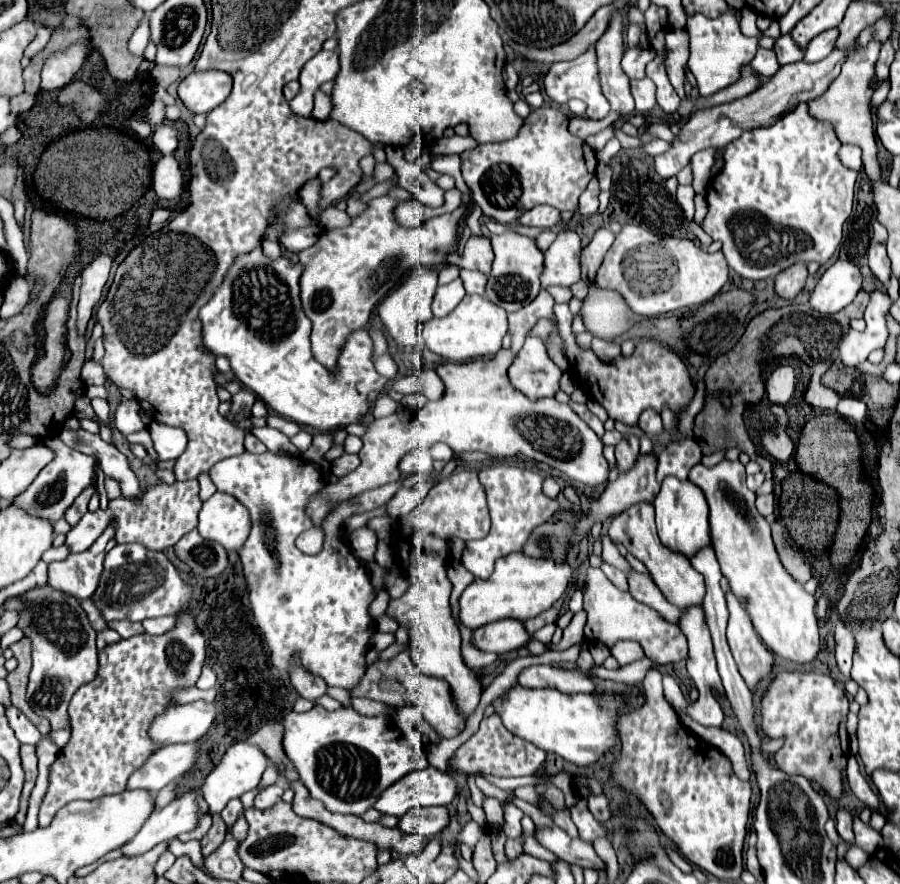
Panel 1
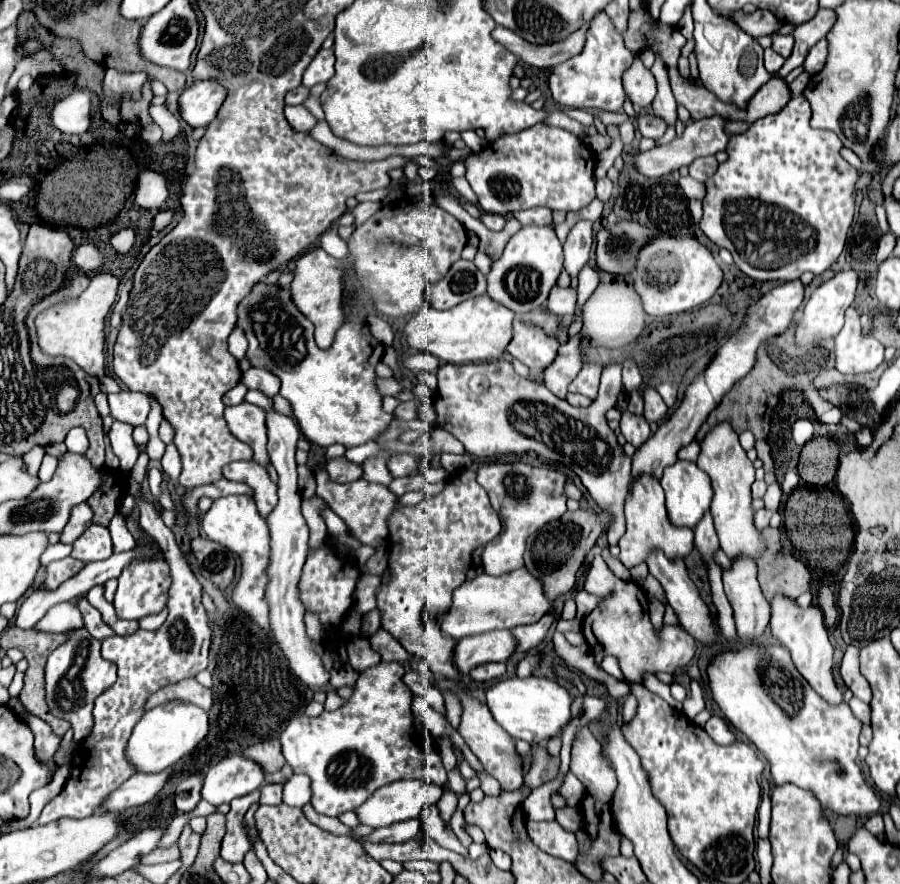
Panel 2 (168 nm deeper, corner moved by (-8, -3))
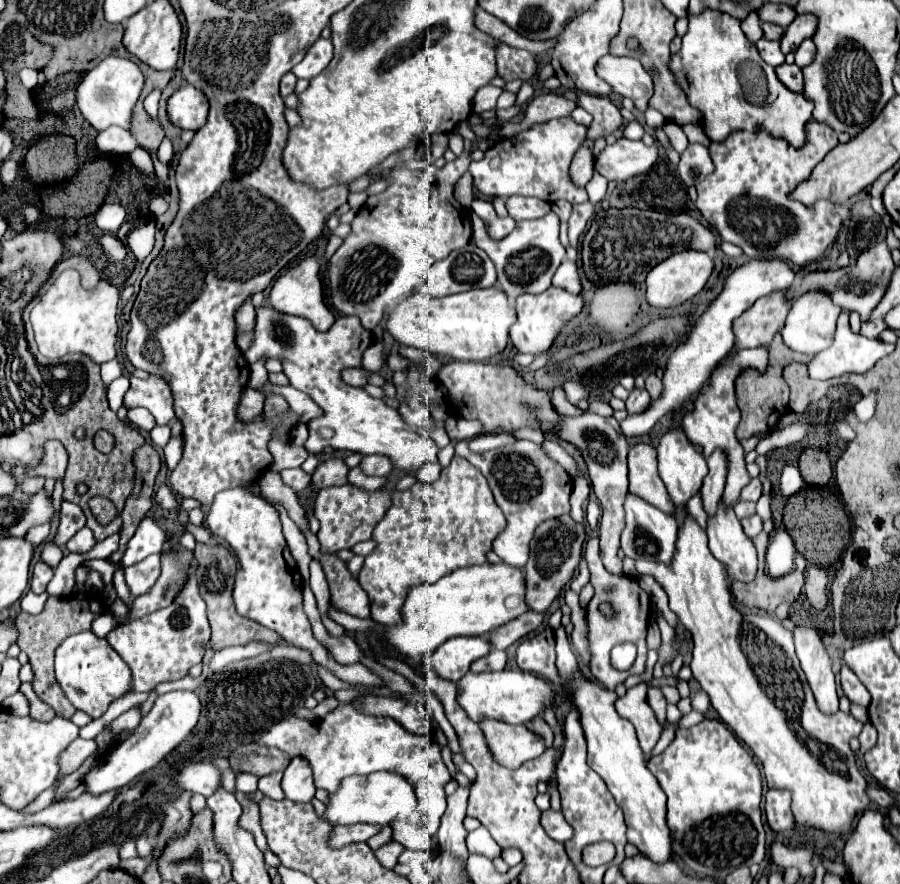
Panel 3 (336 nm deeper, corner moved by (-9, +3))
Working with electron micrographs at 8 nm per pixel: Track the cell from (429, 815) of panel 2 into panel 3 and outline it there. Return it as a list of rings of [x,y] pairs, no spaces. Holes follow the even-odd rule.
[[[354,700],[340,704],[336,710],[314,722],[298,716],[280,720],[260,740],[266,746],[276,746],[290,756],[306,758],[312,766],[316,788],[322,788],[328,794],[336,792],[336,788],[340,788],[340,780],[352,774],[372,774],[378,770],[398,772],[400,776],[414,782],[418,796],[417,811],[412,814],[414,818],[410,818],[409,824],[424,826],[428,834],[436,836],[446,808],[444,786],[450,782],[450,772],[444,766],[440,746],[432,736],[404,732],[404,728],[400,728],[396,720],[388,720],[388,716],[368,716],[362,710],[360,700]]]

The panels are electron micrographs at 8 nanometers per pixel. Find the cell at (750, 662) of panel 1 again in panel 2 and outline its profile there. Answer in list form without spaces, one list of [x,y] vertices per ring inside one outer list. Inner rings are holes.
[[[737,556],[735,560],[731,560],[731,568],[723,570],[723,586],[725,586],[725,594],[729,598],[729,604],[733,608],[735,626],[737,626],[737,634],[739,634],[741,644],[757,642],[757,638],[763,634],[765,626],[769,624],[771,606],[761,594],[761,588],[759,588],[759,582],[757,582],[755,562],[747,556]]]

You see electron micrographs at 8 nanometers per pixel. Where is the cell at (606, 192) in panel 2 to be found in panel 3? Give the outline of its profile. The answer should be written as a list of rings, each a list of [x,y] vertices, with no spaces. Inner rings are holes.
[[[618,138],[616,144],[606,146],[604,152],[594,160],[596,172],[606,180],[628,180],[636,174],[648,172],[658,160],[658,146],[646,146],[628,138]]]

